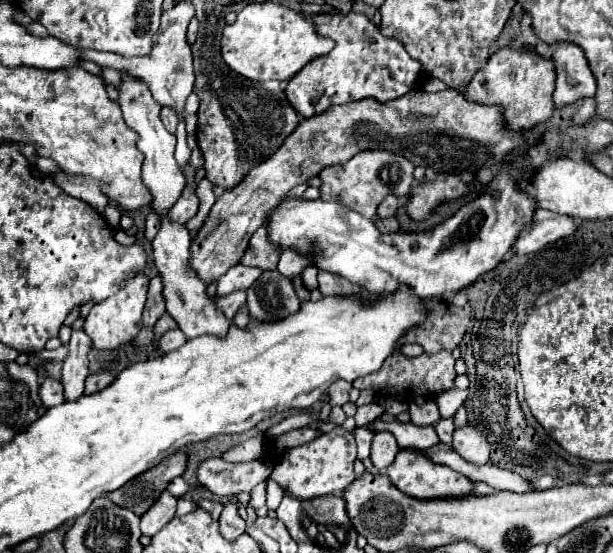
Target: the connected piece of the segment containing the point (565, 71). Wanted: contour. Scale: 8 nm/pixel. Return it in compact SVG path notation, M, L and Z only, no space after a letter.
M555 44L553 62L557 68L557 88L555 104L567 106L581 98L595 96L595 76L585 60L585 54L575 44Z

